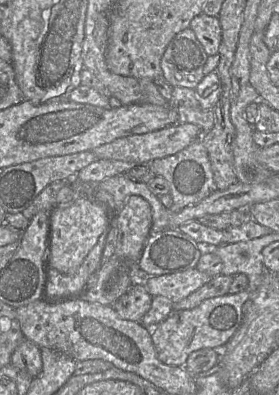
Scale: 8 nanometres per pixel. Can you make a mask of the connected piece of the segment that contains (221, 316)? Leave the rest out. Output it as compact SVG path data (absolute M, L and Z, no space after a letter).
M245 289L235 294L225 294L202 301L192 309L173 311L161 323L151 329L151 338L158 359L167 365L184 367L188 356L197 350L219 350L239 328L243 318L243 305L250 298Z

